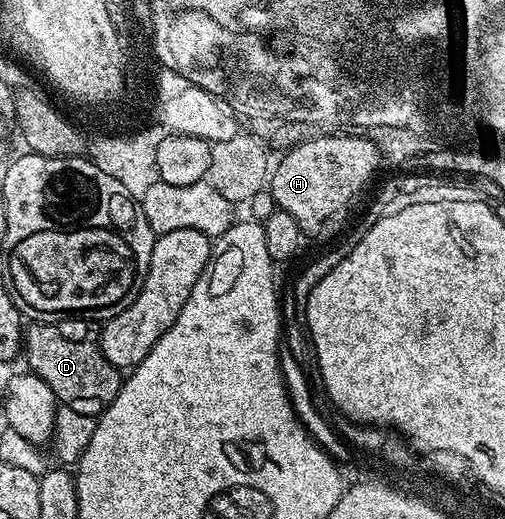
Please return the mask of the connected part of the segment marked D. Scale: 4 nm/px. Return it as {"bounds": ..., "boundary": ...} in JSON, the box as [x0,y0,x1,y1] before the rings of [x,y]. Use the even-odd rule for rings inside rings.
{"bounds":[22,323,121,417],"boundary":[[[29,323],[24,329],[22,352],[28,355],[27,371],[40,376],[63,407],[78,410],[78,414],[99,417],[120,392],[121,369],[116,368],[100,352],[99,343],[71,340],[60,324]]]}

